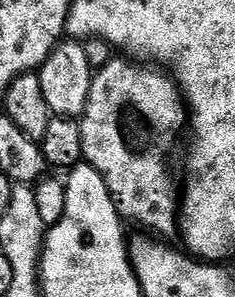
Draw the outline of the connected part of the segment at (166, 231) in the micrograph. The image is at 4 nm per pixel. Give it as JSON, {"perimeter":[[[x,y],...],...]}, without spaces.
{"perimeter":[[[126,57],[111,58],[110,62],[97,68],[90,86],[86,111],[80,117],[82,158],[97,169],[100,177],[104,177],[104,185],[108,185],[108,193],[118,214],[127,224],[135,223],[138,226],[135,228],[163,240],[177,236],[180,231],[180,223],[176,218],[180,211],[180,187],[174,184],[174,175],[166,164],[166,154],[177,141],[178,126],[185,119],[187,122],[188,108],[182,88],[178,86],[173,74]]]}

